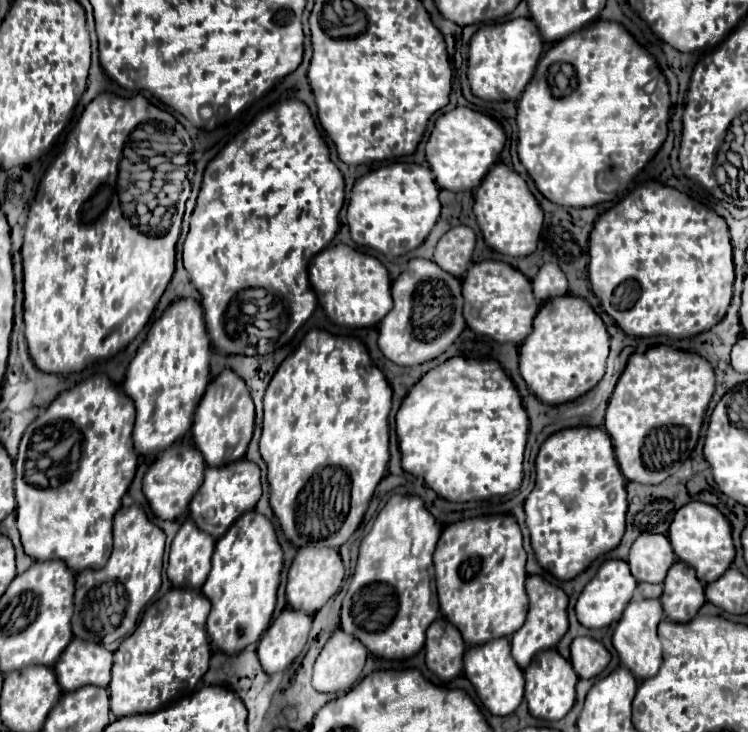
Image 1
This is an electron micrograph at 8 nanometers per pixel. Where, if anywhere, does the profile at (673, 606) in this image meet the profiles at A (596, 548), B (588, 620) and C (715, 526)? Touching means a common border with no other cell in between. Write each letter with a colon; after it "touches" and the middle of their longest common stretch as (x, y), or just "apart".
A: apart
B: apart
C: touches (693, 569)

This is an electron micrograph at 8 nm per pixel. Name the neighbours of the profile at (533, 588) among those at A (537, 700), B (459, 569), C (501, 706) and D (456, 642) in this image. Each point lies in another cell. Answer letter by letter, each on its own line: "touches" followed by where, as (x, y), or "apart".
A: touches (538, 653)
B: touches (527, 608)
C: touches (513, 657)
D: apart

